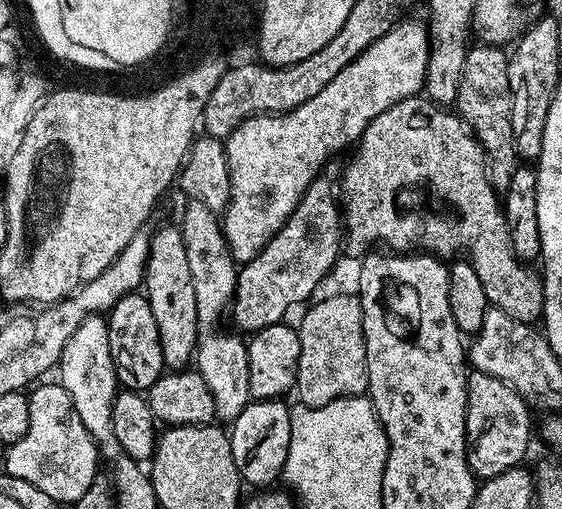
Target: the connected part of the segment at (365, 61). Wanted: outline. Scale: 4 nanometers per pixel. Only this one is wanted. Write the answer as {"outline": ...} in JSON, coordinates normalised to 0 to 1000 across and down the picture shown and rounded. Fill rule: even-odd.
{"outline":[[[708,39],[699,55],[667,77],[635,114],[560,194],[546,194],[532,210],[514,214],[509,222],[468,222],[436,232],[423,253],[409,269],[399,271],[400,318],[407,330],[407,405],[397,420],[397,448],[407,491],[416,513],[434,517],[454,509],[454,501],[473,477],[511,438],[518,415],[539,391],[539,375],[562,348],[573,346],[578,322],[598,305],[605,293],[619,295],[623,287],[642,275],[646,257],[689,210],[703,210],[726,191],[740,191],[756,173],[760,124],[763,104],[763,59],[742,41]]]}

